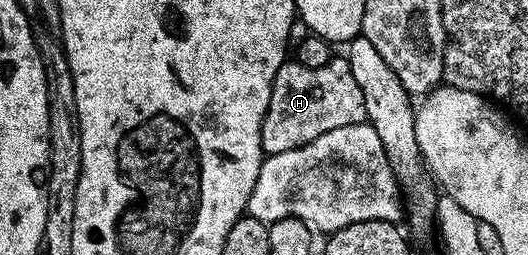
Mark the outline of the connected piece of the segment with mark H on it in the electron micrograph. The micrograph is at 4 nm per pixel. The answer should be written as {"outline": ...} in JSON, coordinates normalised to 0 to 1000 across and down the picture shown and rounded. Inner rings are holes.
{"outline":[[[629,220],[623,251],[608,267],[578,267],[557,235],[538,239],[517,314],[509,376],[509,424],[494,502],[494,565],[500,608],[547,596],[570,580],[631,502],[653,502],[661,486],[695,478],[691,376],[682,294],[642,220]]]}

